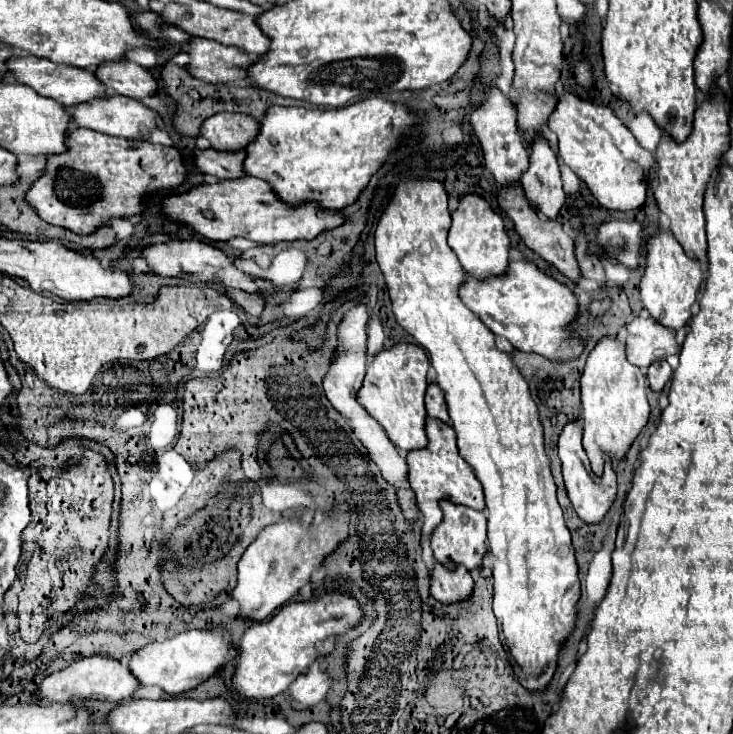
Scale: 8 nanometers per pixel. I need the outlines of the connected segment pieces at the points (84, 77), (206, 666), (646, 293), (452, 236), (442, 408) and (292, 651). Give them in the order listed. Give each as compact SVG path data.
M14 57L10 61L8 69L10 69L10 75L18 83L32 87L42 97L56 99L64 107L74 107L74 105L80 105L80 103L86 103L86 101L92 101L92 99L108 97L108 89L96 79L96 75L92 71L74 69L72 65L56 65L56 63L40 59L40 57Z
M190 629L162 643L150 643L130 657L130 669L142 685L158 685L168 695L194 689L210 679L222 665L236 657L236 647L226 629Z
M658 229L656 237L648 239L648 255L646 255L648 267L640 283L640 297L644 309L650 313L654 321L660 325L678 331L682 329L690 317L692 317L692 305L698 299L698 289L704 281L704 273L698 261L690 259L680 243L674 239L672 233L666 233Z
M466 195L460 199L458 209L452 213L452 227L448 233L448 245L458 255L466 273L476 279L496 277L508 269L510 237L504 231L504 221L492 207L478 195Z
M400 343L388 351L380 351L378 355L372 357L372 361L366 369L364 385L358 393L358 401L384 427L390 441L396 447L400 447L402 451L424 449L428 445L428 437L426 437L426 429L424 429L426 427L426 409L428 409L430 417L450 423L442 389L438 389L438 385L428 385L428 381L426 381L428 367L430 367L430 363L428 363L424 349L410 345L410 343Z
M330 589L312 601L292 601L270 621L254 623L242 637L234 689L248 699L270 699L286 691L318 657L316 643L346 635L364 619L360 603L344 589Z

